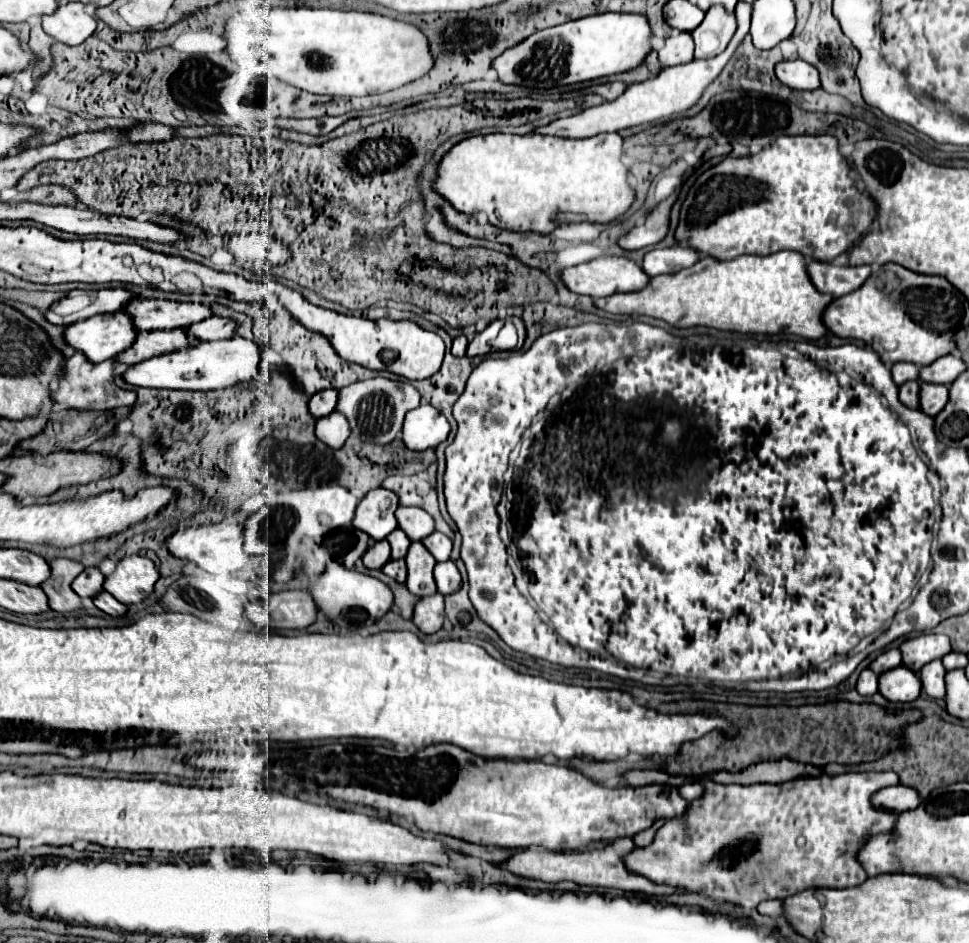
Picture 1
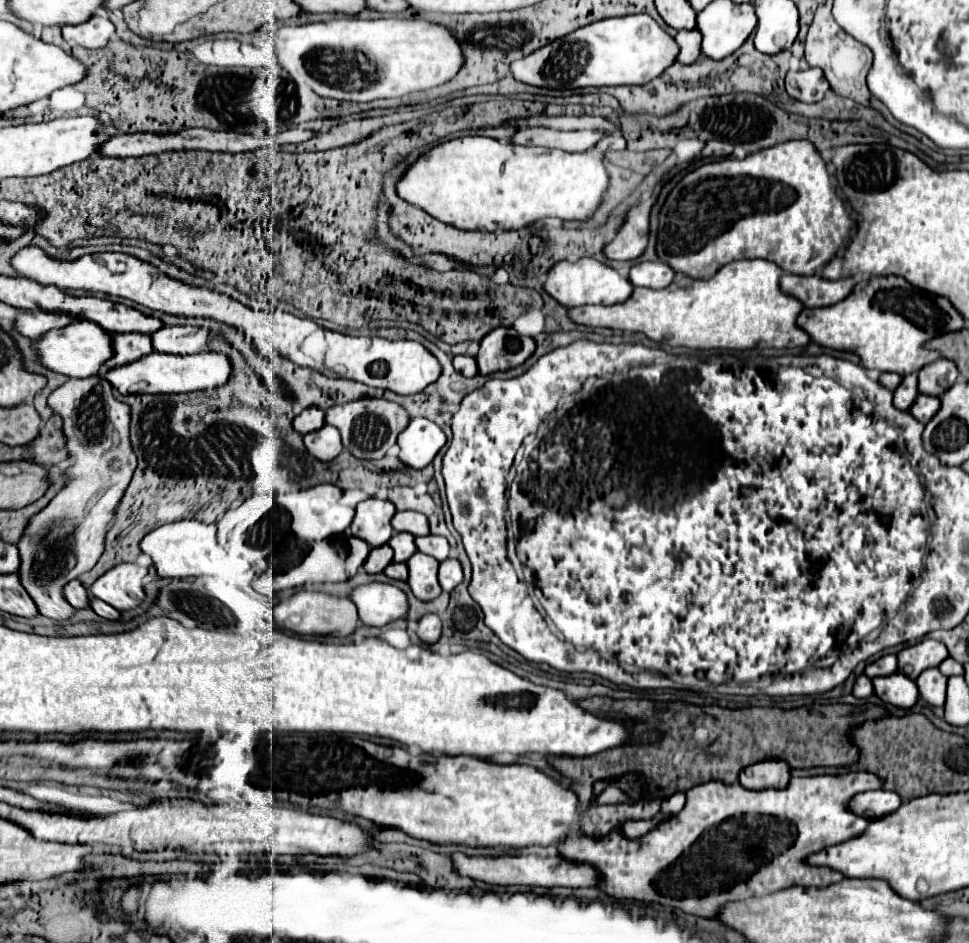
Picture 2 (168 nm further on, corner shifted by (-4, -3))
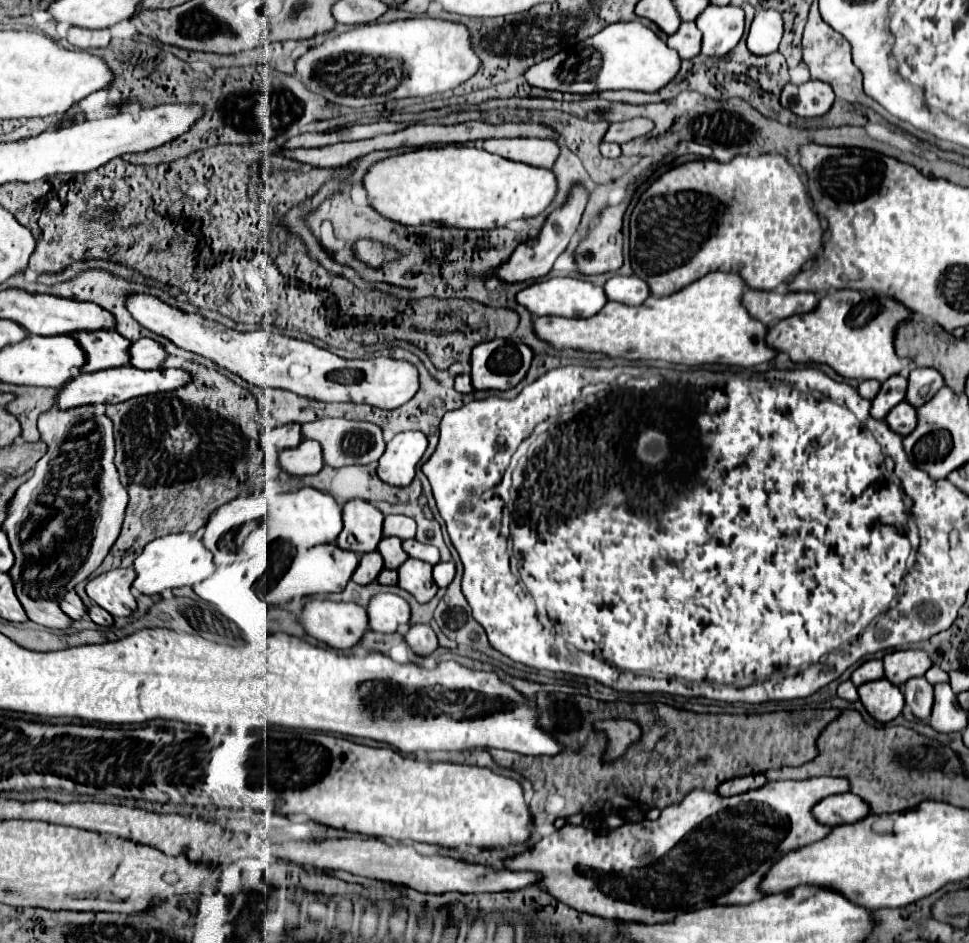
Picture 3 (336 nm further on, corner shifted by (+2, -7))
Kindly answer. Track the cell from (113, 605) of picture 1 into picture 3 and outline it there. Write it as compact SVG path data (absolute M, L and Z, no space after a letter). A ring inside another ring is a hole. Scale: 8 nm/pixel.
M97 605L97 607L89 607L87 613L89 613L91 621L97 623L97 625L101 625L101 627L109 627L109 625L113 625L113 617L111 617L105 609L101 609L99 605Z

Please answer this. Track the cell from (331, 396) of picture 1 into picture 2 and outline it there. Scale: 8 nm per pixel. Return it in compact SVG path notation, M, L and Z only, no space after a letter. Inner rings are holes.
M309 407L309 409L303 409L295 419L293 419L293 429L301 435L305 433L311 433L311 431L317 431L321 429L325 423L323 423L323 411L317 409L317 407Z

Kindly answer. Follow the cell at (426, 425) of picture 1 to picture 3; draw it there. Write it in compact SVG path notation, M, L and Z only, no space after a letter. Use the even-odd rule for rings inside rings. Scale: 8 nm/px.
M405 431L395 435L379 459L377 473L385 483L405 487L415 477L415 467L427 449L427 437L421 431Z

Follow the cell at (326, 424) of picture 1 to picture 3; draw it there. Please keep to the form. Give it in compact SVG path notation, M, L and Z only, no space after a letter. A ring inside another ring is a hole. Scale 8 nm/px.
M311 439L301 441L293 449L285 449L279 453L281 467L291 475L313 475L323 469L323 451L321 443Z

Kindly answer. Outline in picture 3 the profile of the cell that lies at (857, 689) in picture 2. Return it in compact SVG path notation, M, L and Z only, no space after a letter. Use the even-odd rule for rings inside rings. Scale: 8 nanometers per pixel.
M845 681L839 685L837 689L837 695L841 699L847 699L847 701L857 701L859 699L859 693L857 693L857 687L851 683L851 681Z

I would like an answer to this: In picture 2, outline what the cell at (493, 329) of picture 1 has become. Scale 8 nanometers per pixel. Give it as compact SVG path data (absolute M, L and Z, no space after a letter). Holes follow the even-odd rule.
M493 329L489 335L483 337L479 353L477 353L477 365L479 365L479 373L481 375L491 375L497 371L507 371L513 369L517 365L521 365L523 361L527 361L533 351L535 351L535 339L531 337L519 337L513 329ZM515 337L515 341L519 341L519 345L515 349L507 349L507 339Z

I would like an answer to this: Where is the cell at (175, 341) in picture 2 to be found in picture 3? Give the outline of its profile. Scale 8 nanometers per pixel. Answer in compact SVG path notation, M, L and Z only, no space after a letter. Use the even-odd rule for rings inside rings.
M143 337L131 345L131 365L139 369L159 369L161 363L169 357L165 347L149 337Z

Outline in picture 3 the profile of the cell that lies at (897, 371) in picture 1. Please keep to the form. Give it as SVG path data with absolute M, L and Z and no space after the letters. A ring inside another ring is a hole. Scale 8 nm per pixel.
M861 381L857 389L859 389L859 395L861 395L861 397L873 401L875 395L877 395L877 391L881 389L881 383L879 383L879 381Z

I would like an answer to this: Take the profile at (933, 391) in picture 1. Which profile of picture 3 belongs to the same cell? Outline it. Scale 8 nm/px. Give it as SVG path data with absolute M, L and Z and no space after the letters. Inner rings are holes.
M903 401L897 407L893 407L893 411L889 411L885 421L889 423L889 427L895 433L909 435L913 431L913 427L917 427L917 409L913 409L911 403Z

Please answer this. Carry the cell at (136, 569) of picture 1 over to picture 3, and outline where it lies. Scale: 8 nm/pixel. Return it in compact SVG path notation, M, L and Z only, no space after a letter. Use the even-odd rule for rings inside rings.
M133 567L111 569L87 583L87 595L99 607L109 611L113 617L127 617L137 609L135 597L131 593L131 583L135 579Z

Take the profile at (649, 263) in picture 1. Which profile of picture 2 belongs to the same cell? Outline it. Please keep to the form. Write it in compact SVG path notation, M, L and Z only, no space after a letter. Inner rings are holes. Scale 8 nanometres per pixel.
M645 261L645 263L633 265L627 279L631 279L631 285L635 285L635 287L663 289L673 281L673 277L675 277L675 271L665 267L665 263Z

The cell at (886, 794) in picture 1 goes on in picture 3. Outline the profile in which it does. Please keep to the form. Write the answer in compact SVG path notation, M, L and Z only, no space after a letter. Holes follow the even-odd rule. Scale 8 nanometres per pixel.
M841 793L841 795L831 795L819 801L813 807L813 813L817 815L817 821L829 827L837 827L845 823L857 823L865 819L865 815L869 815L871 811L869 811L869 805L861 797L853 793Z

